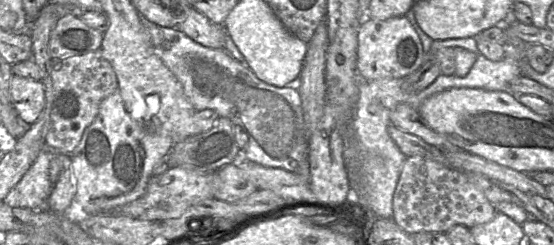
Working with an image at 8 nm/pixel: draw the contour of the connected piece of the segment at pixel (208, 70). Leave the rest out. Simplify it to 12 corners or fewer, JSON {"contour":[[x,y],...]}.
{"contour":[[142,17],[195,111],[242,127],[242,155],[309,180],[299,92]]}

